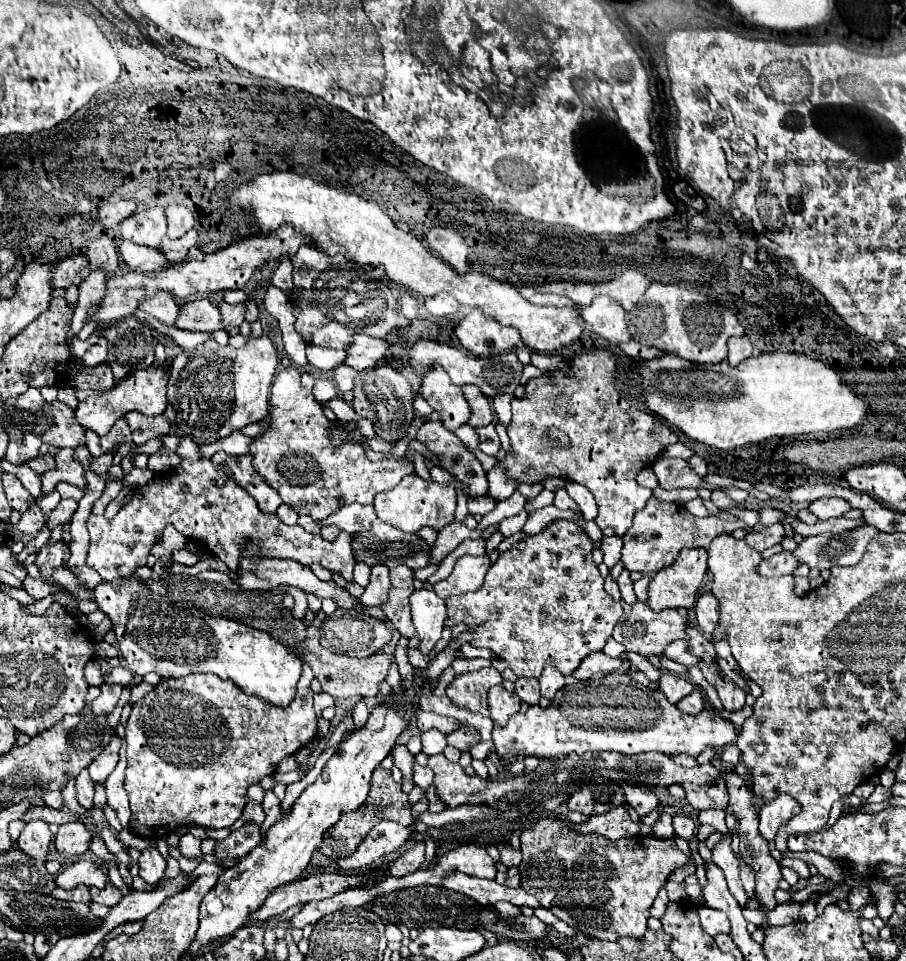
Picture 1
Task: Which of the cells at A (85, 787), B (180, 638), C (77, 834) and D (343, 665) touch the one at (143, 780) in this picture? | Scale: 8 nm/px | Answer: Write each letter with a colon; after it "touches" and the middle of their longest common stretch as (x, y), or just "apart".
A: apart
B: touches (240, 687)
C: apart
D: touches (310, 667)

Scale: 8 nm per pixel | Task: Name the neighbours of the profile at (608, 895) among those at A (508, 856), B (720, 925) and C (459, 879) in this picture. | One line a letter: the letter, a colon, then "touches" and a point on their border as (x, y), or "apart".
A: touches (521, 858)
B: apart
C: touches (532, 894)

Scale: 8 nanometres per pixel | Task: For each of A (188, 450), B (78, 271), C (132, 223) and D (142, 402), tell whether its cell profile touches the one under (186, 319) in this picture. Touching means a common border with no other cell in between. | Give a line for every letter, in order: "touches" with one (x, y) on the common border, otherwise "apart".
A: apart
B: apart
C: apart
D: apart

